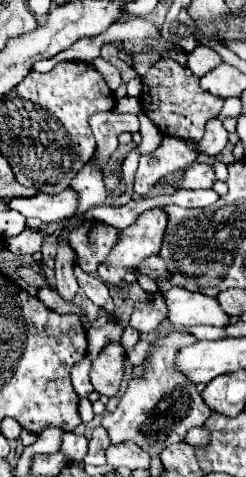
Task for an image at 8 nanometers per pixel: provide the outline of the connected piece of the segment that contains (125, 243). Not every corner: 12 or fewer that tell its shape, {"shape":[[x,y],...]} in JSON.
{"shape":[[144,211],[98,267],[106,285],[160,253],[168,215]]}

